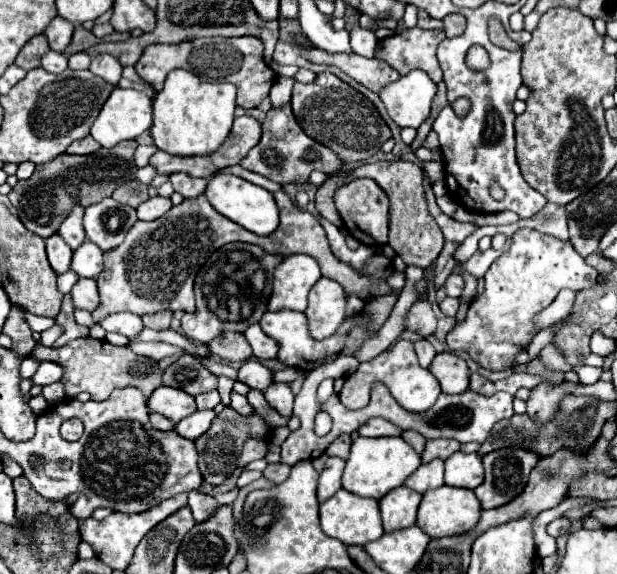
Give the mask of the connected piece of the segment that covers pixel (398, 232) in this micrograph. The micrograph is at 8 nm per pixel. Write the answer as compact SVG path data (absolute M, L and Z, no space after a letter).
M393 160L393 162L375 162L375 164L365 164L349 172L351 180L353 178L373 178L389 196L391 200L391 212L389 212L389 246L399 254L405 264L417 264L421 268L427 268L443 250L445 238L435 224L433 216L427 212L425 196L423 196L423 174L421 168L413 162L405 160Z

